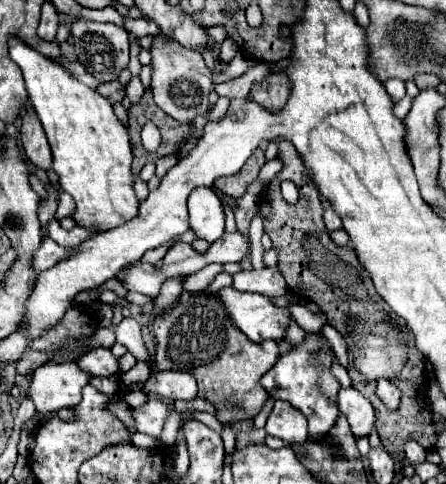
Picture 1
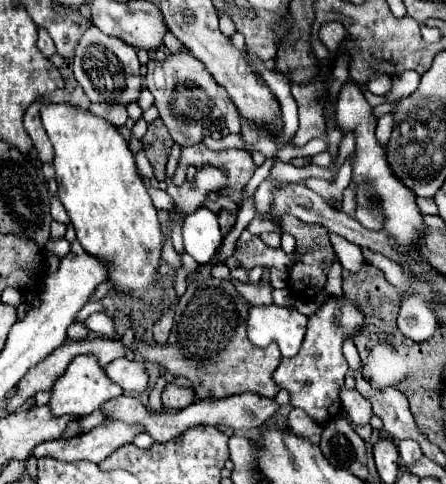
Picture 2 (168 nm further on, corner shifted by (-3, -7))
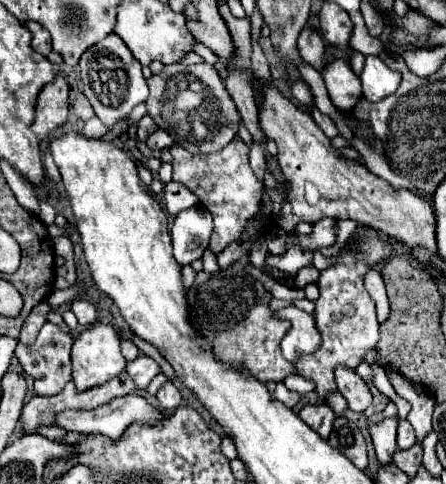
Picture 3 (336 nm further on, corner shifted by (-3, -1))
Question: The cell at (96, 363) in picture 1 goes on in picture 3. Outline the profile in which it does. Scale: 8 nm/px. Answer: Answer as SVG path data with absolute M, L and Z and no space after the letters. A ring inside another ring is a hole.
M141 354L135 362L127 364L127 374L133 378L137 388L145 388L151 382L151 378L157 376L159 372L161 372L159 364L153 358L145 356L145 354Z

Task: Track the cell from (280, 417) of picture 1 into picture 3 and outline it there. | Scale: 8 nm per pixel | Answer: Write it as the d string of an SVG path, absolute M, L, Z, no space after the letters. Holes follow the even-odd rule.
M307 404L301 408L299 412L301 420L305 424L309 424L321 438L329 438L329 432L333 428L333 420L335 420L335 414L333 410L327 406L327 404Z

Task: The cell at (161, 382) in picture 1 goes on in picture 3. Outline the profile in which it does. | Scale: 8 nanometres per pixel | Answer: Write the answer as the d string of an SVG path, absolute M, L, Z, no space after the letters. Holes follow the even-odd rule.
M165 382L165 384L161 386L161 390L157 392L157 400L159 400L159 404L161 404L165 410L175 410L175 408L179 406L179 402L181 402L181 394L179 394L179 390L173 386L173 382Z

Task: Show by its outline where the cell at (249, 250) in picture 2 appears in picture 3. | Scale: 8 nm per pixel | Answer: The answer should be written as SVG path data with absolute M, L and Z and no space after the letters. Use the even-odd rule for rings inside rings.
M321 218L319 222L315 222L311 236L297 236L293 238L293 242L307 250L321 250L325 246L333 246L337 240L335 226L337 222L333 218Z

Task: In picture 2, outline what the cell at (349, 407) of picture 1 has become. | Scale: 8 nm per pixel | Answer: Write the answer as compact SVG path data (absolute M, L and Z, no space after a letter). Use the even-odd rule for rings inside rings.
M345 386L341 388L341 404L343 410L347 412L351 424L355 426L367 426L371 422L371 404L357 392L357 390L347 390Z

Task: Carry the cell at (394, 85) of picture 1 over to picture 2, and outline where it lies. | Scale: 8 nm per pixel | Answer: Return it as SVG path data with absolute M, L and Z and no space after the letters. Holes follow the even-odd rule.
M379 76L377 80L373 80L373 84L367 84L369 92L379 94L379 96L387 96L391 92L391 78L389 76Z

